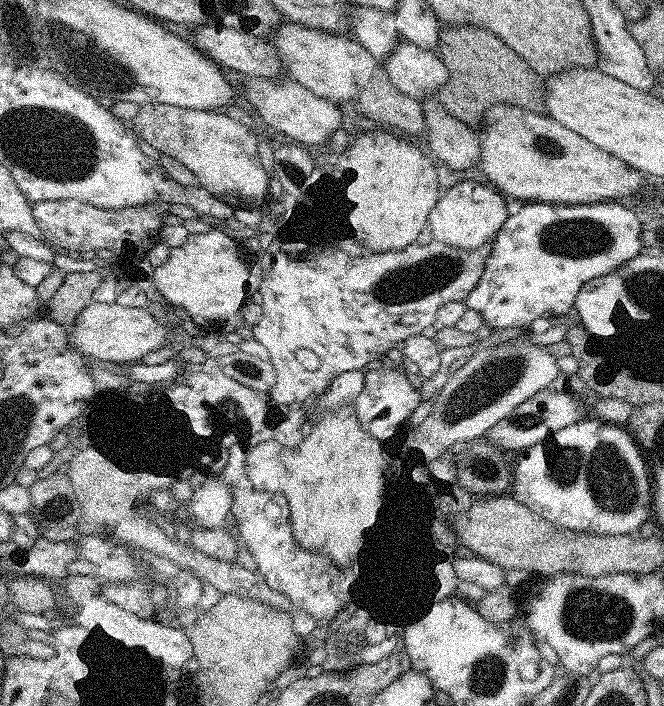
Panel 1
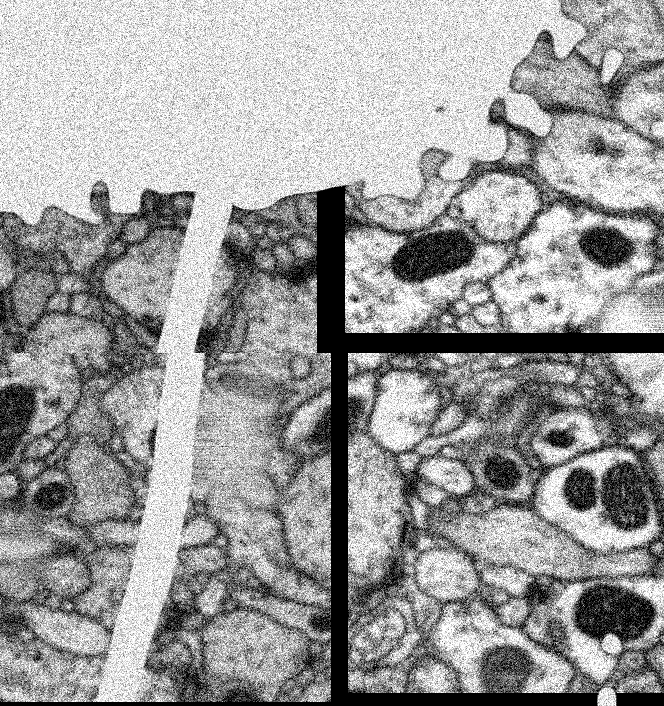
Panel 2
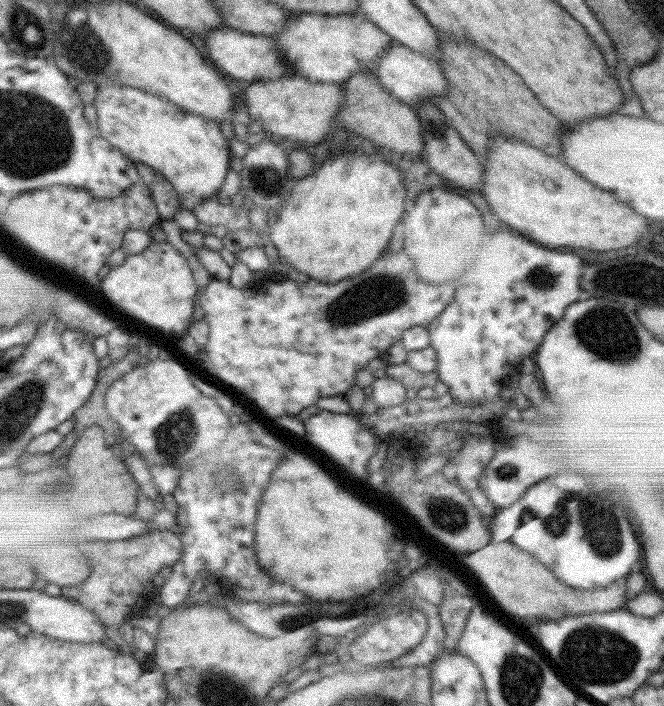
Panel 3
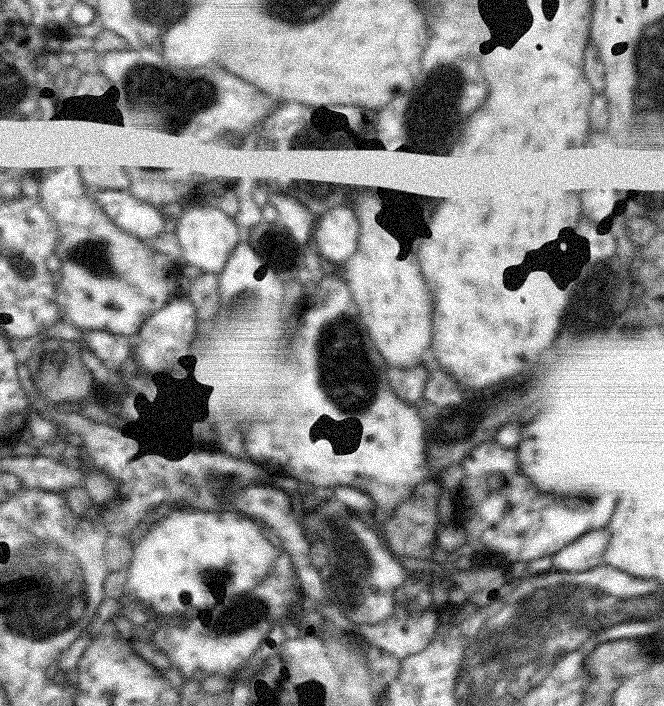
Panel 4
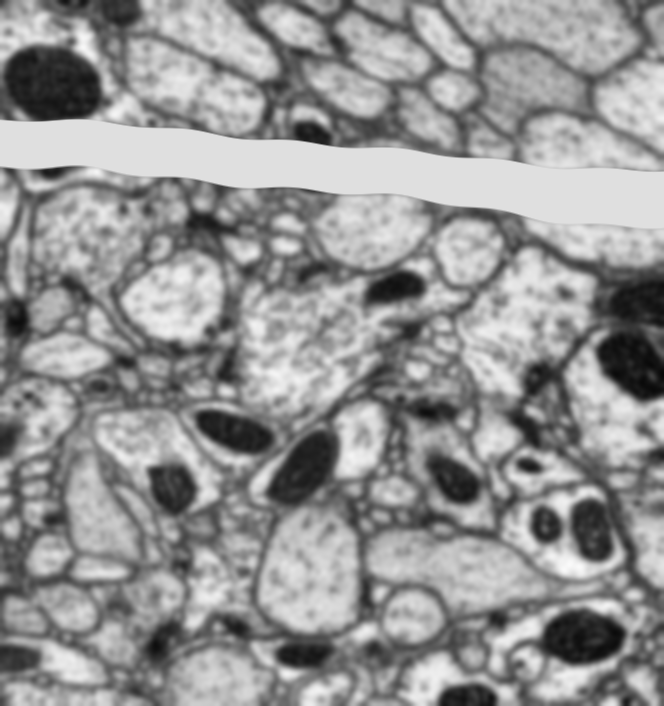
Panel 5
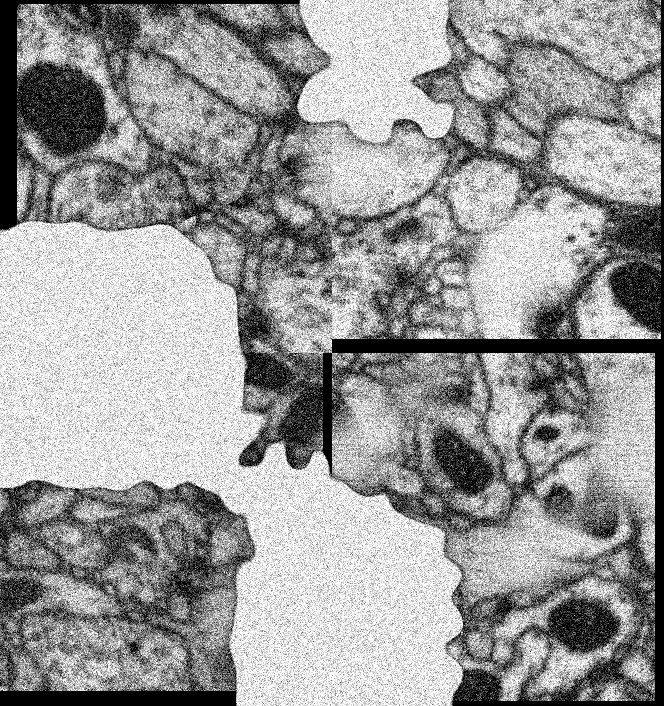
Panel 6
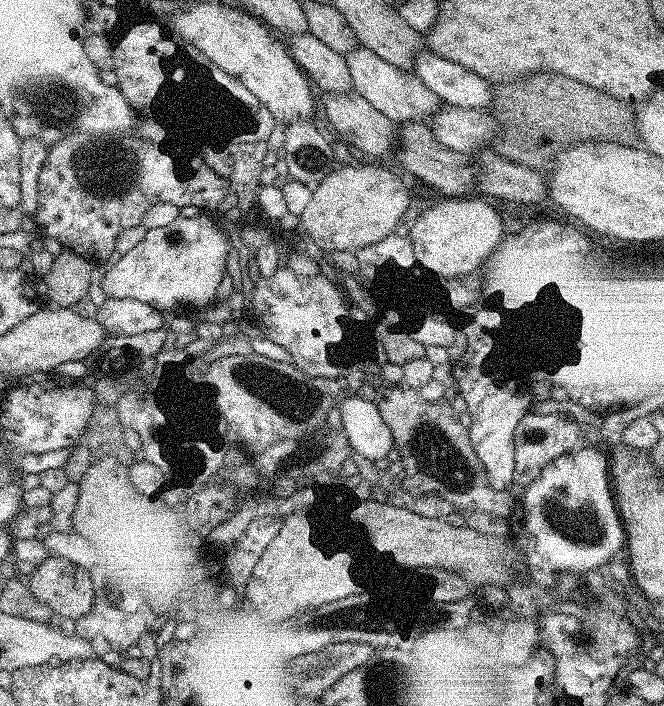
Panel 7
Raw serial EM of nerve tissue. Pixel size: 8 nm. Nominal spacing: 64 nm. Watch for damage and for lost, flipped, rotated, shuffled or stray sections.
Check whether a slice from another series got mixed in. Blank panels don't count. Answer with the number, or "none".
4

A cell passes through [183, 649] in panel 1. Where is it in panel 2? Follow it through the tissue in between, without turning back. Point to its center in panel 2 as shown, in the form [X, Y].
[76, 634]

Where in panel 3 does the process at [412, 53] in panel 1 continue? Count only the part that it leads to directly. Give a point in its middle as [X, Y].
[411, 77]

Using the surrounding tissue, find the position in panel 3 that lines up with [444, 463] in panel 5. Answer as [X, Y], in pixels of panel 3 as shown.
[427, 496]

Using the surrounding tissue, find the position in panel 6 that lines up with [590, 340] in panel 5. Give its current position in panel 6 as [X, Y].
[605, 268]

